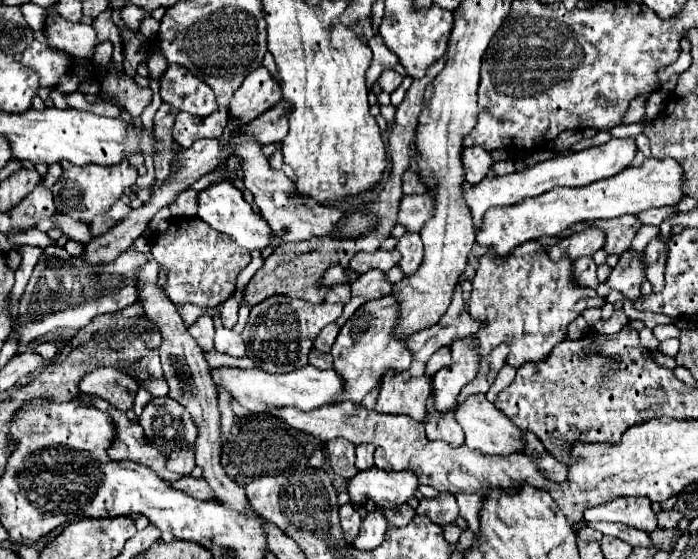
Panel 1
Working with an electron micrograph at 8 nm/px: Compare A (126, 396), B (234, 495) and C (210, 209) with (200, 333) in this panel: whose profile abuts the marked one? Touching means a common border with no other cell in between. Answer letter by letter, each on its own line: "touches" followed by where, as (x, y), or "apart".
A: apart
B: touches (194, 340)
C: apart

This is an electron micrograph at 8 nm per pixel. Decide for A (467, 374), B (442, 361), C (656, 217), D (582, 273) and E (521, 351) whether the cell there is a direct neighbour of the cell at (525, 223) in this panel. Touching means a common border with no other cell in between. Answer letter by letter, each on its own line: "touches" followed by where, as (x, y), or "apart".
A: apart
B: apart
C: touches (653, 207)
D: apart
E: touches (524, 243)

